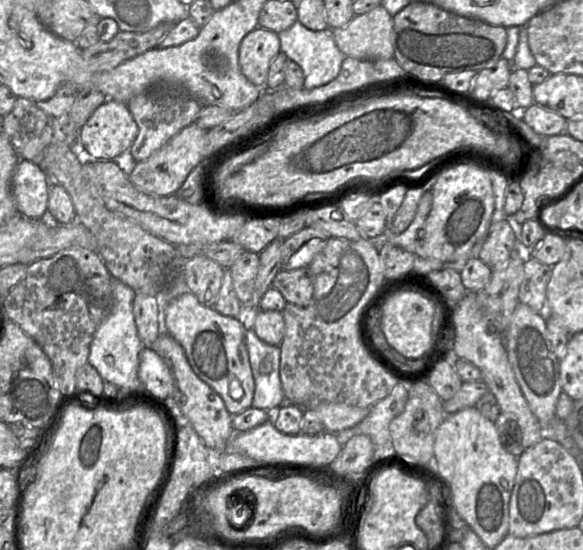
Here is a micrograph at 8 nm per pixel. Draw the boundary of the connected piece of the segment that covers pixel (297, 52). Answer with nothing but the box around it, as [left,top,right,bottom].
[278,21,346,90]

